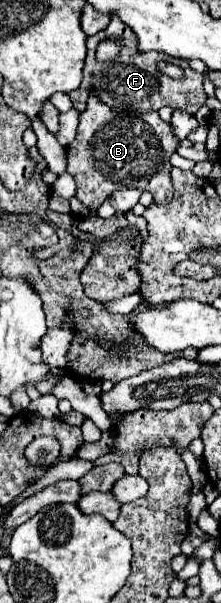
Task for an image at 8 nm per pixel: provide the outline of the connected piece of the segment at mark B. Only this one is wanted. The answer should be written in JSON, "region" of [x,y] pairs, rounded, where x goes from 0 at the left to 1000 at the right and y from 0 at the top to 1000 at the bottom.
{"region":[[[412,158],[394,181],[357,191],[339,234],[303,240],[303,287],[339,294],[348,330],[421,350],[439,350],[511,317],[584,310],[674,317],[710,337],[756,337],[783,327],[765,260],[801,244],[810,231],[783,224],[765,204],[701,184],[575,191],[493,181]]]}

